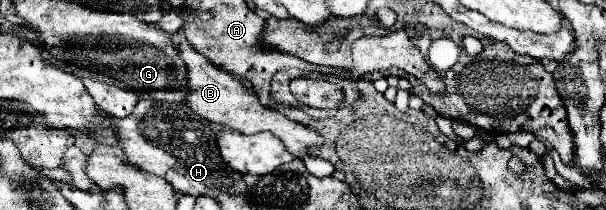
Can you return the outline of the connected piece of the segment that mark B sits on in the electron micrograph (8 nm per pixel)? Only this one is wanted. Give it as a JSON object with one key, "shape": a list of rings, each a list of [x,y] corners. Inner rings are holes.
{"shape":[[[179,31],[170,34],[176,48],[180,50],[180,56],[186,64],[186,106],[196,112],[198,116],[202,116],[208,122],[216,122],[222,124],[226,128],[232,128],[240,134],[258,134],[258,132],[270,132],[276,138],[280,138],[286,146],[286,150],[290,154],[294,154],[296,158],[306,156],[310,146],[322,146],[324,138],[320,138],[314,130],[288,120],[284,114],[280,114],[278,110],[270,110],[266,106],[262,106],[254,94],[254,90],[244,88],[240,84],[240,78],[236,74],[228,74],[226,70],[220,70],[218,66],[212,66],[212,62],[208,62],[208,58],[204,58],[200,52],[192,50],[188,44],[184,34]]]}

